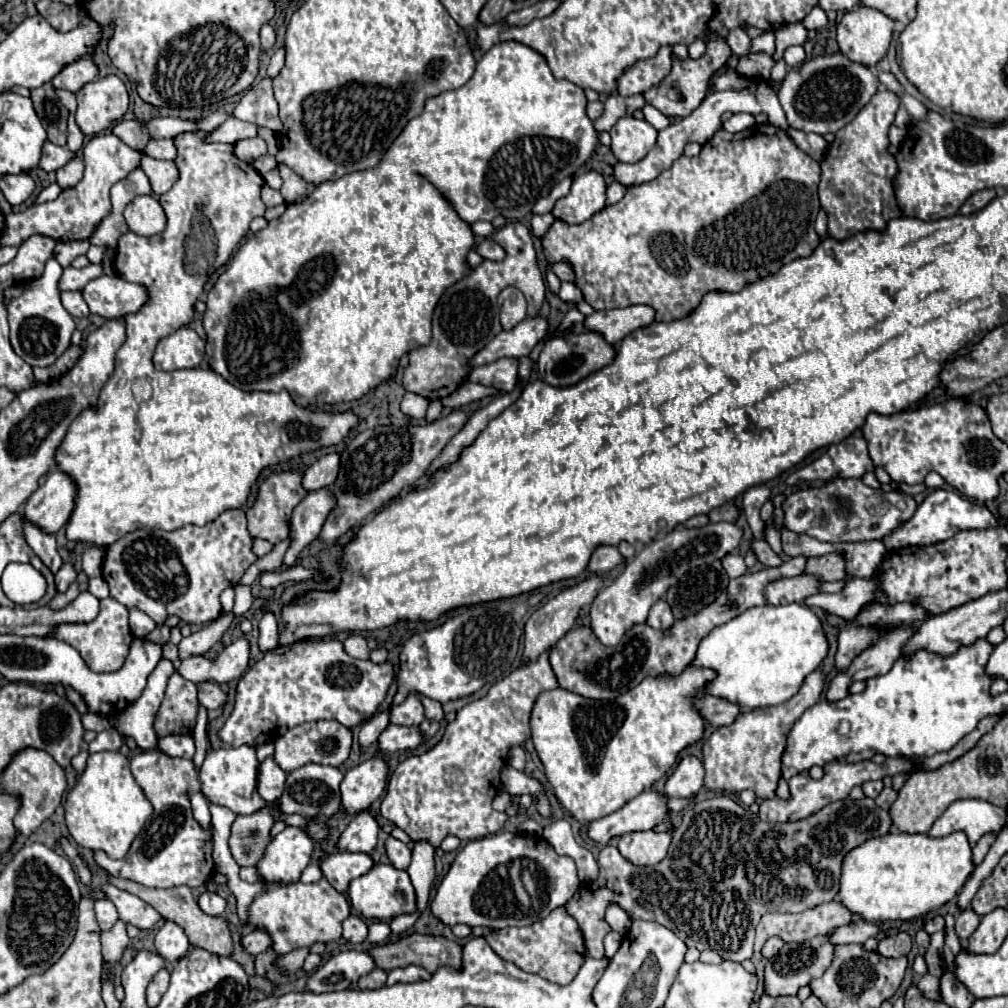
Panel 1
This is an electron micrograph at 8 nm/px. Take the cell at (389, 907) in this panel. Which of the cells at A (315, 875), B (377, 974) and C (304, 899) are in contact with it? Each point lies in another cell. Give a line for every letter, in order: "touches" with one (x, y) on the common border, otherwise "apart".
A: apart
B: apart
C: touches (349, 903)

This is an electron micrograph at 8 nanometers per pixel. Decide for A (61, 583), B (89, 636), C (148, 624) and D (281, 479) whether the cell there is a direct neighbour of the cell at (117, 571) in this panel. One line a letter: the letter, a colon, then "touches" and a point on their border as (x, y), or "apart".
A: apart
B: touches (119, 602)
C: touches (145, 613)
D: touches (247, 526)

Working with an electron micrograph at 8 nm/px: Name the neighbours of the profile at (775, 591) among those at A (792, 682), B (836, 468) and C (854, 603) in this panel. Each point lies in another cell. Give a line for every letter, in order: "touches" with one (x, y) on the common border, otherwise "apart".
A: touches (784, 604)
B: apart
C: touches (810, 595)

